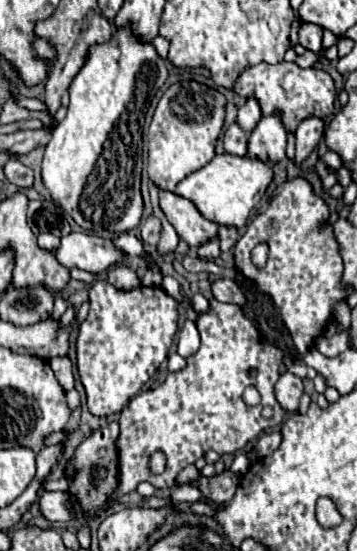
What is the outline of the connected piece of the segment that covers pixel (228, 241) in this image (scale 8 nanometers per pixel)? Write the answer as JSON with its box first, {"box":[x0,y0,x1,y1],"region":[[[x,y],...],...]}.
{"box":[218,227,238,253],"region":[[[218,227],[218,237],[220,237],[220,251],[222,253],[228,253],[238,241],[238,233],[232,227]]]}

